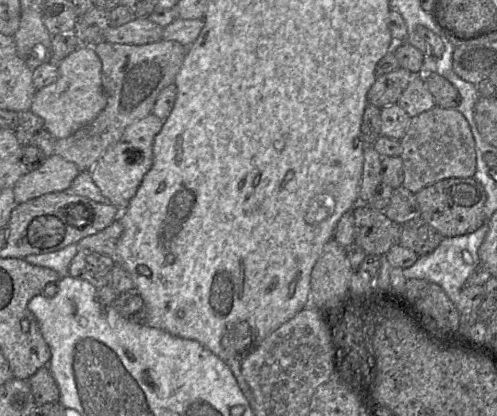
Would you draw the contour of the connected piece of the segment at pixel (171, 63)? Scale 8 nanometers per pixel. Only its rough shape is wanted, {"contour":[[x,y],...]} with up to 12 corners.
{"contour":[[164,39],[103,40],[106,106],[56,140],[54,154],[90,171],[174,84],[187,51]]}

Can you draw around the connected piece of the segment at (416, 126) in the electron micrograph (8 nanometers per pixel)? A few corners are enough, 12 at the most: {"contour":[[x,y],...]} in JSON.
{"contour":[[457,109],[413,117],[400,142],[414,194],[476,172],[474,137]]}

